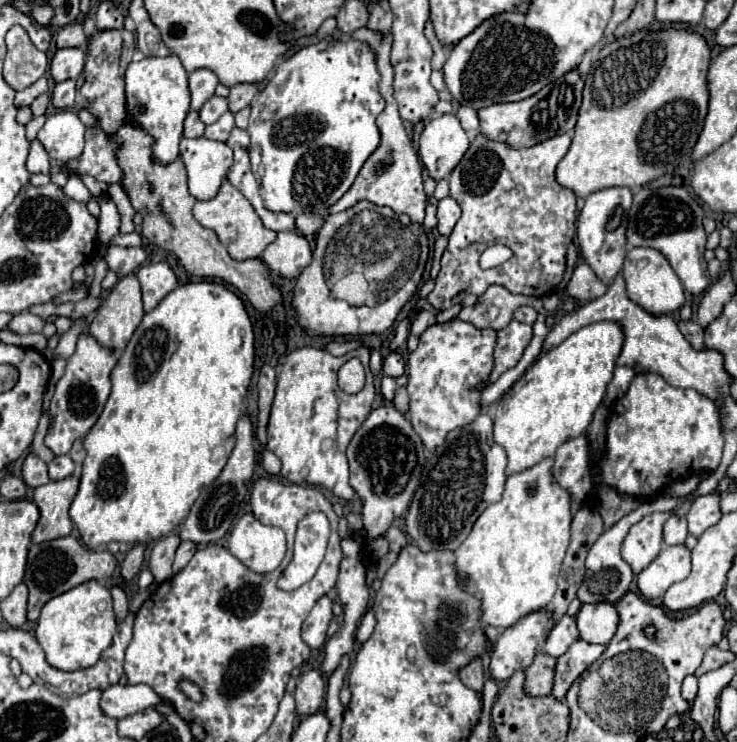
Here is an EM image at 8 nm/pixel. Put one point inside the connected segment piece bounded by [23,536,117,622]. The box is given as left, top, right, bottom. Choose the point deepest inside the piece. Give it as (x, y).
(53, 567)

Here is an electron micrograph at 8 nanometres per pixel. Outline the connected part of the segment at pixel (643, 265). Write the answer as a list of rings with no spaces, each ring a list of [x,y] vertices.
[[[631,248],[623,264],[623,278],[627,284],[627,296],[653,316],[677,312],[685,302],[681,280],[673,272],[667,258],[653,248]]]

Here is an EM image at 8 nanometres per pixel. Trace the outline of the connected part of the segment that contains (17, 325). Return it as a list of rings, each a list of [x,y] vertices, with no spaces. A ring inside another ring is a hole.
[[[23,312],[23,314],[15,314],[13,320],[7,324],[7,328],[15,334],[31,334],[31,332],[41,332],[45,326],[45,320],[31,314],[31,312]]]

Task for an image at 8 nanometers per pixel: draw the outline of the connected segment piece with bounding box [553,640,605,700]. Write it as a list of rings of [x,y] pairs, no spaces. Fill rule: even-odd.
[[[577,640],[569,646],[569,650],[557,660],[557,670],[555,670],[555,686],[553,686],[553,696],[557,700],[563,700],[575,678],[583,674],[601,654],[605,646],[595,646],[587,644],[583,640]]]

